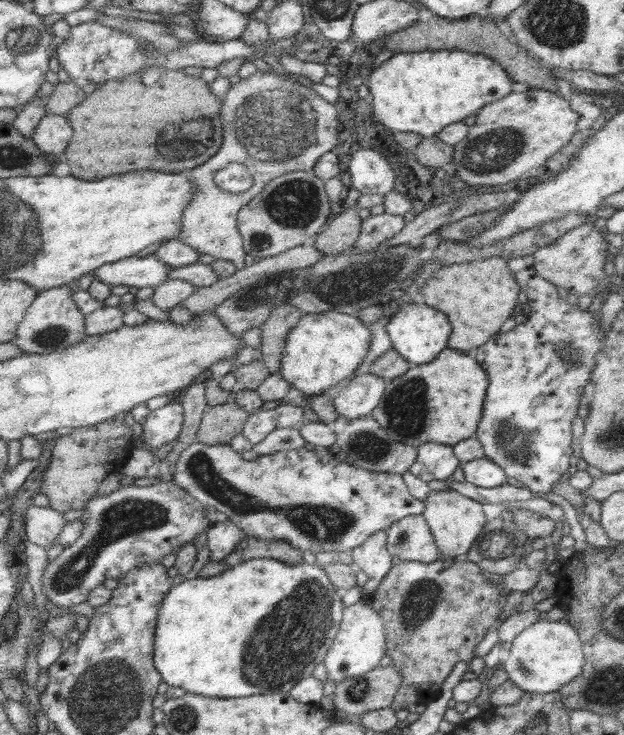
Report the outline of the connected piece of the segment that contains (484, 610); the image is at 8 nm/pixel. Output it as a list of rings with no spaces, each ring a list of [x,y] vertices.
[[[467,557],[443,558],[431,563],[402,560],[394,565],[389,576],[372,596],[371,606],[386,621],[388,655],[404,677],[404,684],[391,706],[394,710],[410,708],[410,704],[417,703],[418,696],[422,700],[422,694],[428,690],[432,692],[436,684],[444,684],[459,662],[472,662],[477,657],[478,645],[501,624],[500,616],[508,609],[502,608],[500,604],[502,588],[486,578],[484,571],[477,562]]]

